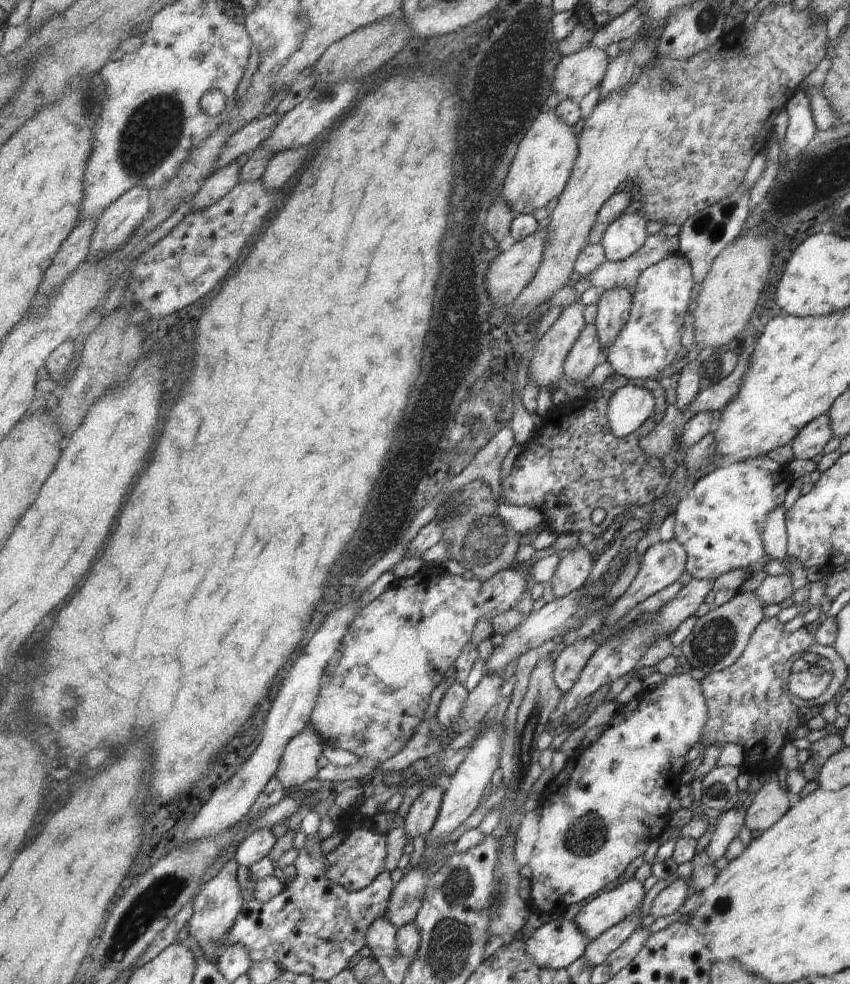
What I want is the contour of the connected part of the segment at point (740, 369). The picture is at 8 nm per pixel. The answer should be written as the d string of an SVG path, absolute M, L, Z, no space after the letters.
M746 352L744 359L741 361L737 360L737 364L735 364L729 376L722 378L714 385L708 386L705 390L699 389L697 396L689 404L688 410L694 413L723 410L727 403L731 402L735 394L737 394L737 390L741 386L741 380L745 378L747 368L749 368L749 356L747 356Z

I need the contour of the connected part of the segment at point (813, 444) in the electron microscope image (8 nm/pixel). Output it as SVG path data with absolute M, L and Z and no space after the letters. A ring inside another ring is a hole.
M827 413L814 418L795 434L795 438L789 442L793 458L807 460L821 454L825 443L832 438L829 417Z

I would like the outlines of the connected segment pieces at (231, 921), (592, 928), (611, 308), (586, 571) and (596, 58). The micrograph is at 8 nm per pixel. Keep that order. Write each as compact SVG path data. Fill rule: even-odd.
M233 857L229 859L224 867L210 880L207 881L202 889L194 898L193 914L188 920L189 934L198 942L205 958L209 962L216 963L219 960L225 938L229 938L233 926L236 925L237 917L241 914L241 909L246 903L241 886L237 882L237 870L240 862Z
M629 878L615 890L603 892L584 902L575 916L575 922L589 936L589 941L593 941L635 914L646 893L644 883Z
M617 286L599 295L595 323L601 341L601 360L607 358L607 350L617 342L621 331L632 316L634 294L629 288Z
M576 546L560 560L550 579L555 598L565 598L585 586L591 576L596 552L591 546Z
M591 43L582 50L564 57L557 67L554 92L558 101L580 101L603 82L609 70L610 59L605 50Z

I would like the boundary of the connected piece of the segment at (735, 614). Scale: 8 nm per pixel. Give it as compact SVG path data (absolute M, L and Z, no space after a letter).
M739 590L725 604L709 610L703 616L697 617L691 631L681 643L681 652L691 669L708 675L731 666L739 658L745 648L749 636L763 618L763 606L752 590Z

